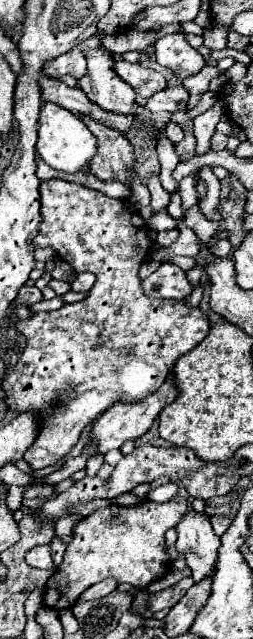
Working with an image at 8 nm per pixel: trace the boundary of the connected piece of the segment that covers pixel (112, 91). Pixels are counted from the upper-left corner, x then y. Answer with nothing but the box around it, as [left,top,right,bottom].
[78,50,136,114]

